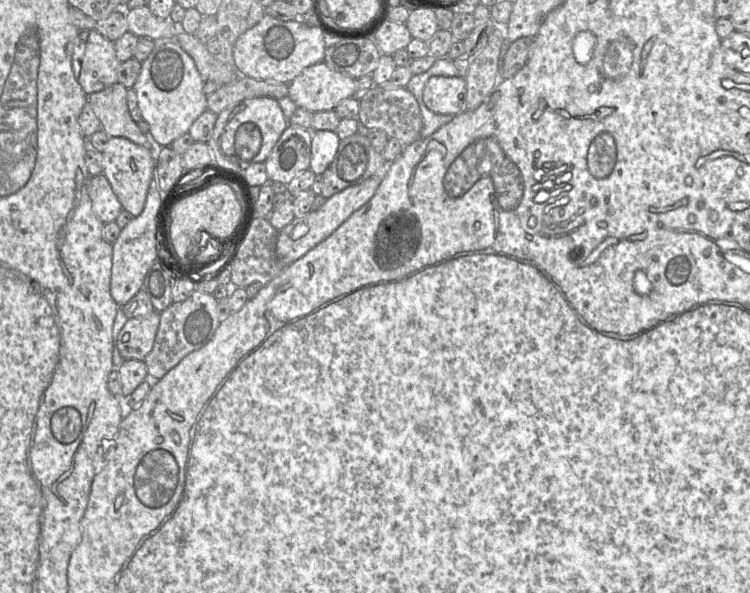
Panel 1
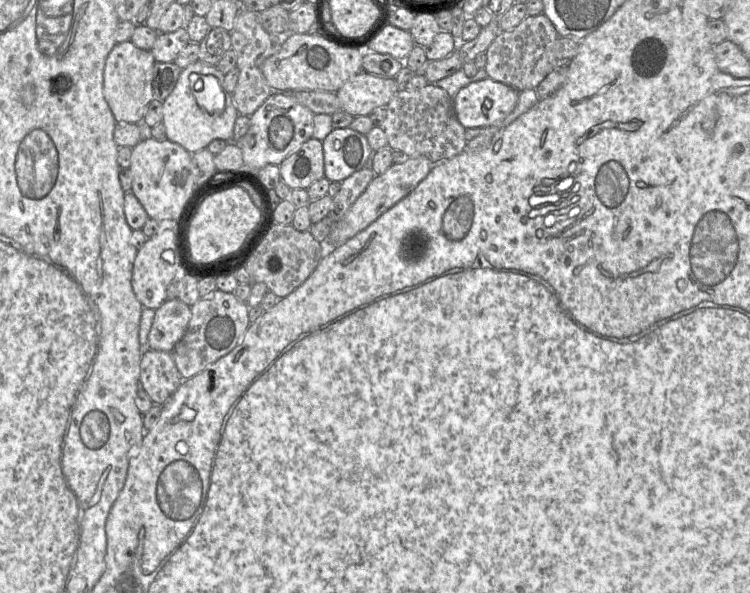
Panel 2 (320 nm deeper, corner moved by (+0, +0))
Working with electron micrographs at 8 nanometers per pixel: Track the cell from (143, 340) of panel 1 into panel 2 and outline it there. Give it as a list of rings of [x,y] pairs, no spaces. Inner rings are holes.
[[[181,300],[165,301],[155,309],[148,335],[148,348],[172,352],[185,334],[191,316],[191,308]]]

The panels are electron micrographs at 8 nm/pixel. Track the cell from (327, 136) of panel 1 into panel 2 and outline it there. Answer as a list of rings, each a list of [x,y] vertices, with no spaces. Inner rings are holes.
[[[334,128],[322,141],[324,176],[330,182],[342,182],[370,165],[373,150],[367,137],[351,128]]]

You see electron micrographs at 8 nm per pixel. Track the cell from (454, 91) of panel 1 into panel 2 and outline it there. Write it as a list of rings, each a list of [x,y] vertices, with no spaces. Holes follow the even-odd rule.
[[[489,77],[461,88],[453,98],[458,121],[466,128],[488,127],[515,109],[519,92]]]

